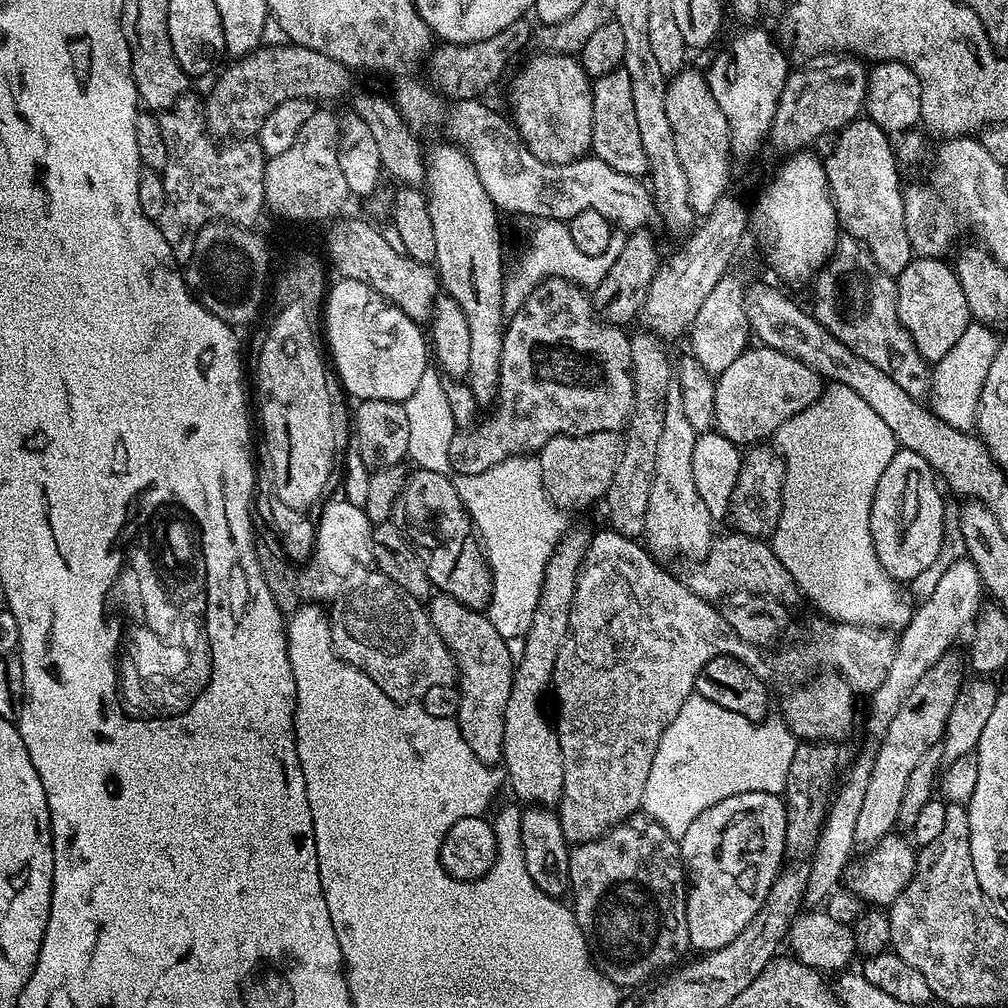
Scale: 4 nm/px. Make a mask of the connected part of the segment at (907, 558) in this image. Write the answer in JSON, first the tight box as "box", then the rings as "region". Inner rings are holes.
{"box":[870,472,944,582],"region":[[[924,472],[924,480],[916,480],[916,488],[908,488],[908,496],[904,496],[904,488],[900,492],[892,492],[892,496],[880,496],[880,500],[872,500],[870,514],[870,530],[874,550],[878,554],[878,562],[897,582],[912,580],[920,576],[940,556],[940,547],[944,544],[944,500],[940,497],[938,480],[928,480],[929,474]]]}

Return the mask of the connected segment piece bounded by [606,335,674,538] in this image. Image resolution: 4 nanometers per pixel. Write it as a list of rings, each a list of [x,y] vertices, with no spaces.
[[[633,335],[630,339],[634,390],[632,414],[622,432],[618,466],[614,466],[614,478],[610,482],[606,497],[607,527],[613,532],[633,538],[643,537],[644,534],[646,510],[650,506],[654,462],[658,454],[658,438],[661,437],[663,418],[666,416],[667,392],[674,384],[667,354],[660,349],[657,339],[648,336]]]

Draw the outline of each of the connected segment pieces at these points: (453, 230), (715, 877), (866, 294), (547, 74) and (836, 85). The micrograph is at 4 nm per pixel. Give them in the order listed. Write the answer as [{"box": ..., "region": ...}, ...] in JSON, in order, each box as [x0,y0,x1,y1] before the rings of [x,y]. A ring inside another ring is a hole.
[{"box":[426,146,502,306],"region":[[[451,146],[452,148],[440,148],[426,164],[426,190],[428,197],[428,209],[430,210],[430,222],[434,222],[434,243],[437,244],[438,250],[436,251],[436,263],[434,265],[435,271],[438,273],[440,283],[443,291],[447,295],[452,297],[454,302],[458,302],[458,306],[461,304],[472,304],[472,285],[468,284],[468,268],[472,268],[472,256],[476,256],[476,260],[480,260],[480,256],[484,256],[485,259],[496,259],[496,244],[492,244],[492,240],[502,236],[501,229],[492,232],[492,217],[498,214],[497,207],[493,204],[490,197],[487,196],[486,190],[482,186],[482,182],[479,181],[478,174],[475,173],[475,168],[468,156],[464,154],[459,147]]]},{"box":[679,792,785,954],"region":[[[743,792],[737,796],[726,798],[722,802],[718,802],[714,806],[710,806],[706,810],[702,810],[702,814],[698,814],[698,818],[694,818],[694,822],[690,822],[690,830],[686,830],[686,834],[679,837],[680,859],[684,862],[684,870],[686,873],[686,926],[688,927],[688,942],[693,949],[697,948],[700,954],[717,951],[732,942],[739,932],[751,922],[759,912],[759,908],[768,903],[769,885],[765,882],[764,875],[775,877],[781,871],[780,856],[782,857],[782,821],[785,819],[785,803],[779,795],[770,792]]]},{"box":[814,238,930,398],"region":[[[851,238],[839,241],[834,255],[829,259],[826,267],[815,279],[816,284],[816,311],[814,317],[838,342],[864,360],[870,366],[888,374],[894,382],[898,382],[902,389],[912,397],[920,398],[930,388],[930,364],[921,358],[906,329],[902,326],[898,306],[896,305],[896,280],[887,276],[870,258],[870,254],[861,244]]]},{"box":[513,54,592,164],"region":[[[536,54],[513,82],[514,125],[520,140],[544,163],[568,164],[589,155],[592,146],[592,85],[579,59]]]},{"box":[770,58,868,150],"region":[[[840,58],[837,60],[840,60],[837,64],[828,64],[825,68],[804,66],[801,72],[789,71],[776,103],[776,113],[770,129],[771,139],[774,138],[778,145],[784,148],[796,148],[792,150],[804,150],[800,148],[814,143],[819,136],[824,136],[827,132],[832,132],[831,134],[839,133],[861,115],[864,95],[868,89],[868,72],[865,65],[856,58]]]}]

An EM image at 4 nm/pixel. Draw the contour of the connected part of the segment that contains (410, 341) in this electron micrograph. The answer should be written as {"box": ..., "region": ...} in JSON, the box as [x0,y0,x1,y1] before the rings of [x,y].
{"box":[322,278,430,402],"region":[[[343,278],[337,281],[327,293],[322,320],[328,327],[332,360],[345,390],[356,396],[357,401],[405,402],[418,389],[423,372],[430,366],[429,341],[420,334],[419,325],[384,299],[371,284]]]}

